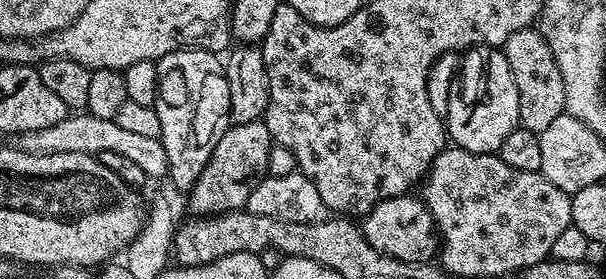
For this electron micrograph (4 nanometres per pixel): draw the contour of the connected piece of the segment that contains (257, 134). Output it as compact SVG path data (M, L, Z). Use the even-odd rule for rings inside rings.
M264 120L252 121L251 123L230 124L229 130L222 132L213 145L213 154L203 167L203 175L195 182L192 189L188 190L190 214L197 217L216 217L218 213L231 213L241 211L248 206L251 191L259 187L259 183L270 172L269 152L275 149L275 142L271 134L267 131Z

